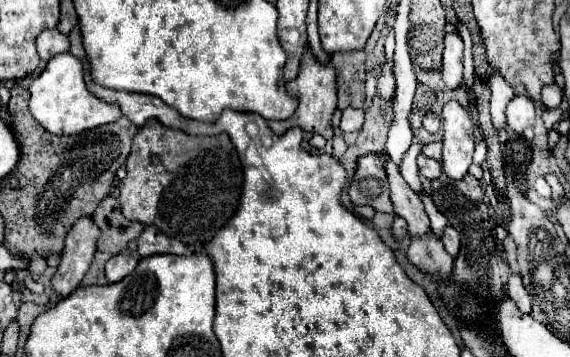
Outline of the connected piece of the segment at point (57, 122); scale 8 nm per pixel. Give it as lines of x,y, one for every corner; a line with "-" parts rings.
61,53
49,59
45,71
31,83
29,91
31,91
29,111
53,135
77,135
81,131
87,131
99,125
115,123
121,117
121,111
117,105
109,105
97,99
87,89
83,81
83,63
71,53

